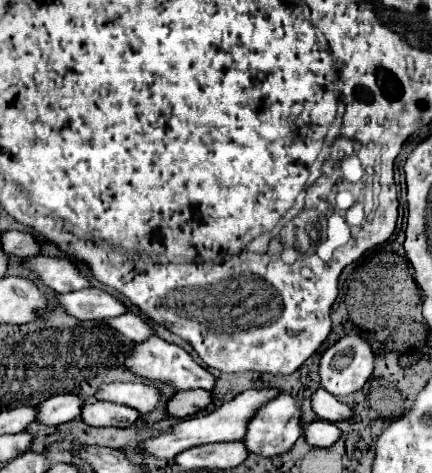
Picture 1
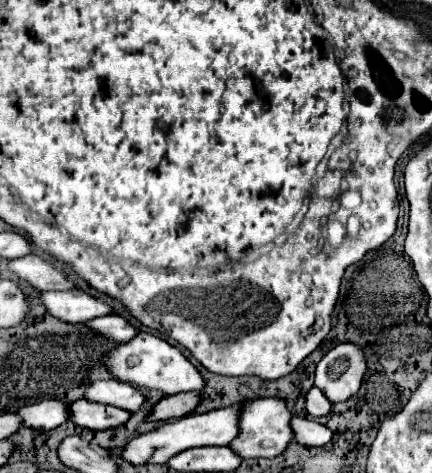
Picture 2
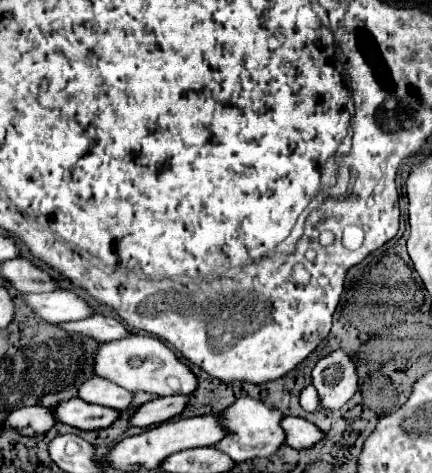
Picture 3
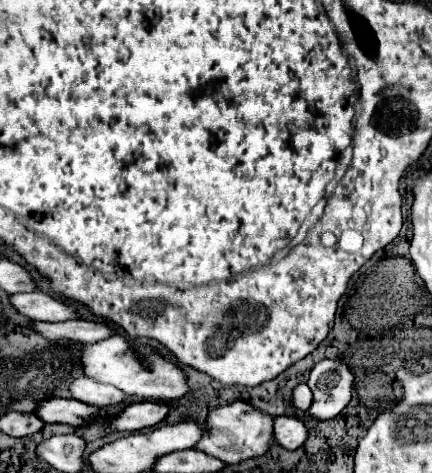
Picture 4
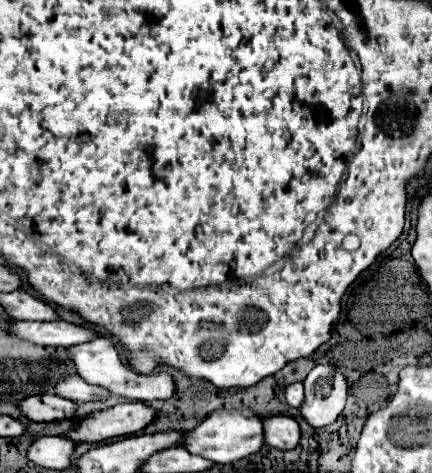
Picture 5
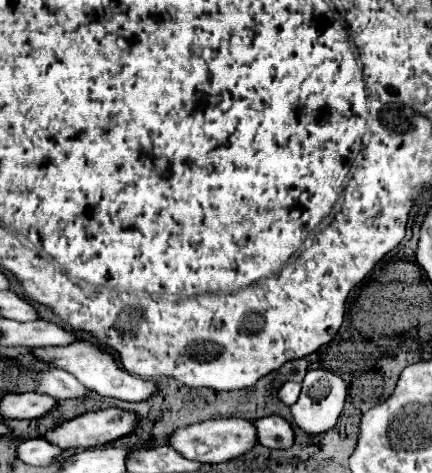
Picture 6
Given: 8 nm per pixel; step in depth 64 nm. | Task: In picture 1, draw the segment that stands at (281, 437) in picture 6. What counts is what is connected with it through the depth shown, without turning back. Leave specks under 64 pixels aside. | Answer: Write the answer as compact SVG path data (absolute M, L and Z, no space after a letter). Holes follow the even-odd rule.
M324 420L312 422L312 424L304 426L302 430L306 434L306 442L316 448L328 448L328 446L336 444L336 440L340 440L340 436L342 436L342 432L336 424L324 422Z

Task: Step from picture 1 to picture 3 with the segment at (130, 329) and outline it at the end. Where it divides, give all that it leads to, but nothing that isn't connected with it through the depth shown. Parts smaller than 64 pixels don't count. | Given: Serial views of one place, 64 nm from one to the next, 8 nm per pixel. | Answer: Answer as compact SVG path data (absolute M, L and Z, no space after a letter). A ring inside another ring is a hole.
M94 314L86 320L78 320L78 322L60 324L60 328L66 330L66 332L76 332L76 334L82 334L82 336L96 338L100 342L120 340L120 338L130 334L120 320L116 320L112 316L102 316L102 314Z

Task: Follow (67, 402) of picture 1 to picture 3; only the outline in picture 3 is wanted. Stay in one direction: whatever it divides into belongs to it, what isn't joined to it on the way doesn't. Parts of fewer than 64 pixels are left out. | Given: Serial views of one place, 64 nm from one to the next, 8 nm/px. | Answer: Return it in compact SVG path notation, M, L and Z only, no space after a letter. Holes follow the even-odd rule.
M28 406L10 412L4 424L6 428L16 428L26 436L36 436L36 434L46 434L56 424L56 416L52 416L52 408Z

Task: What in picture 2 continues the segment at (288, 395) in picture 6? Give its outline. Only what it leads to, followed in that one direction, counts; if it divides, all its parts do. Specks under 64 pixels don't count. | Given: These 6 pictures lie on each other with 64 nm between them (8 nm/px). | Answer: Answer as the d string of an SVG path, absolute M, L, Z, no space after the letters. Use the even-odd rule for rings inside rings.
M312 388L306 394L306 410L312 416L328 416L328 412L334 412L334 404L320 392L320 388Z

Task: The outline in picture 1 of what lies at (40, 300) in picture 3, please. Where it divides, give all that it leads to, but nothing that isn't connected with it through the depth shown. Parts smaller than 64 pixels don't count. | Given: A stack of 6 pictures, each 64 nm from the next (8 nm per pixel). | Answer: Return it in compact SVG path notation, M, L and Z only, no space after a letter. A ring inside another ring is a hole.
M84 288L58 296L60 306L78 320L104 320L126 314L128 308L110 292L98 288Z

